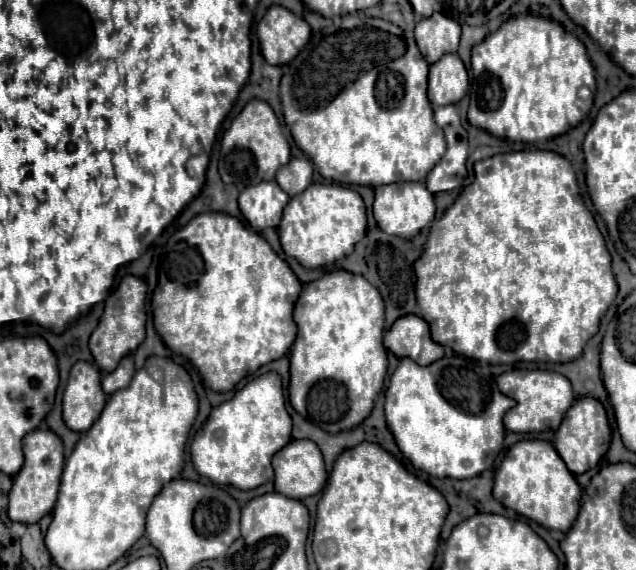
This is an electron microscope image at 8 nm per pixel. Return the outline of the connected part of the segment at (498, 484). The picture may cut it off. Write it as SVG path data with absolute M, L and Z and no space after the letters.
M520 440L504 456L494 478L494 496L514 512L550 530L568 530L580 510L582 488L546 440Z

